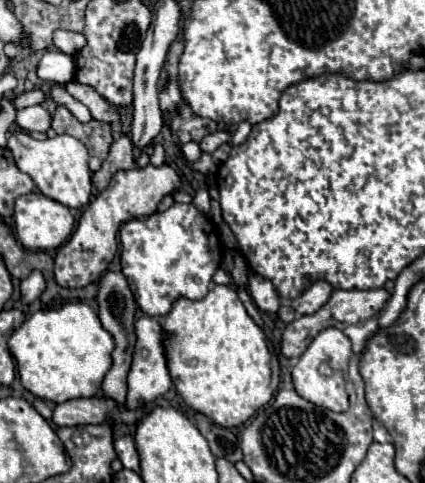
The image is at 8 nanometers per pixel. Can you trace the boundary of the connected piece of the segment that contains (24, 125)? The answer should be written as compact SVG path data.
M28 106L28 108L18 110L16 122L26 132L32 132L32 130L46 132L52 124L52 114L44 106Z

